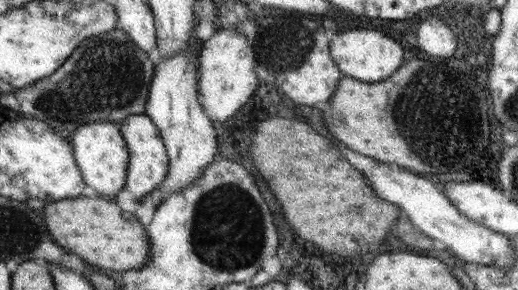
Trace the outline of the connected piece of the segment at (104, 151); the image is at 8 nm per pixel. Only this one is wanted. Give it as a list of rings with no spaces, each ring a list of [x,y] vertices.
[[[92,122],[71,132],[71,139],[78,169],[85,178],[86,187],[90,187],[90,194],[104,199],[116,198],[116,194],[124,188],[124,180],[128,180],[126,164],[129,164],[129,150],[126,150],[120,126],[116,122]]]

